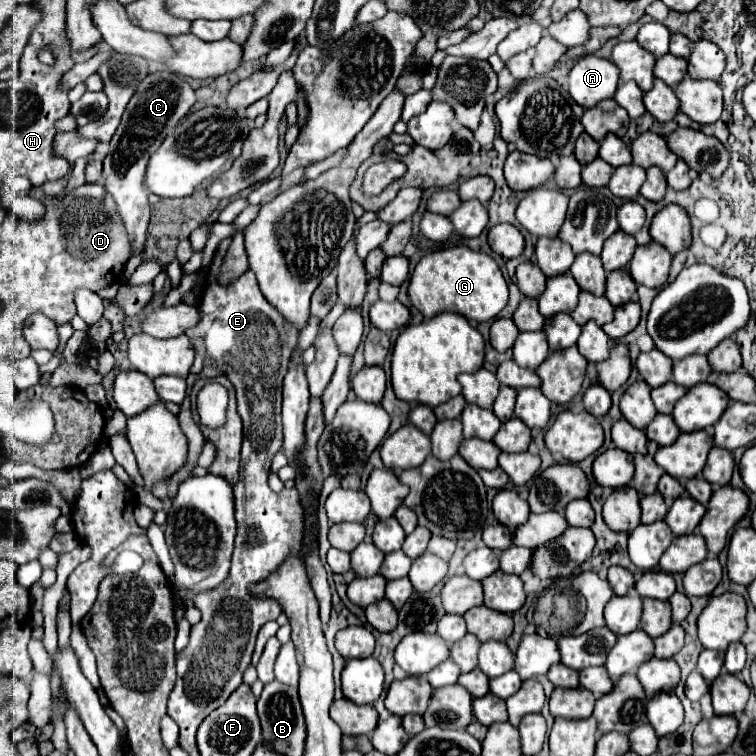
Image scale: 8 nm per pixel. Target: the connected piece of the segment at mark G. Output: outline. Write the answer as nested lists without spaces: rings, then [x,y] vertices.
[[[452,246],[420,258],[408,284],[408,296],[410,302],[424,314],[424,318],[452,310],[468,320],[486,322],[496,318],[506,306],[508,284],[492,256],[470,250],[466,246]]]

